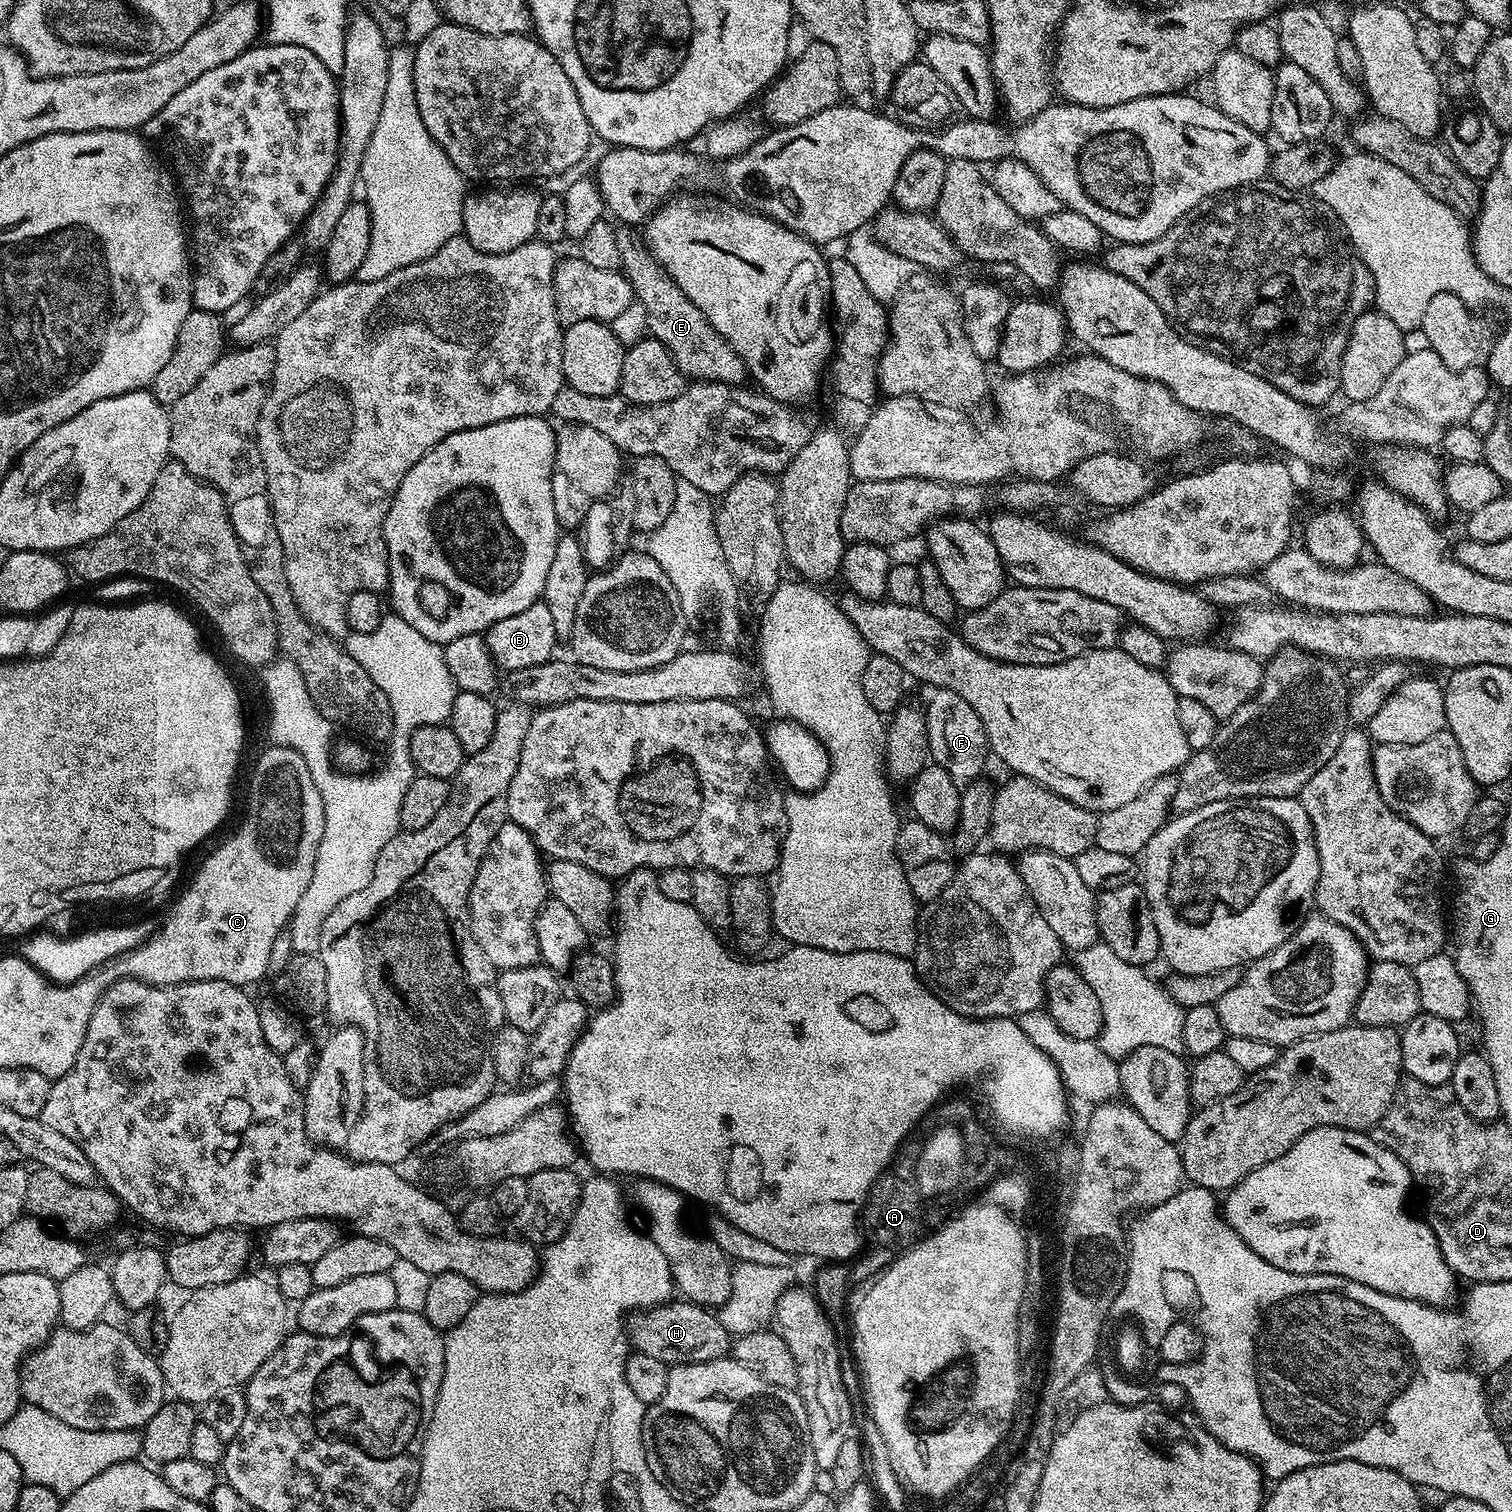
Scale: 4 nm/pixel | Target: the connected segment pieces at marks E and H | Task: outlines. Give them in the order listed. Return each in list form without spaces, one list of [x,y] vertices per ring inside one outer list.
[[[617,231],[618,250],[622,254],[620,267],[630,282],[635,303],[646,310],[647,331],[651,339],[662,342],[662,346],[670,350],[678,370],[682,370],[685,377],[696,382],[709,380],[743,385],[746,369],[734,346],[730,346],[730,342],[726,342],[726,338],[718,334],[714,326],[710,326],[706,314],[702,314],[702,310],[698,310],[698,306],[694,306],[694,302],[690,302],[690,298],[682,294],[674,278],[670,278],[670,274],[666,274],[663,266],[652,257],[652,252],[643,239],[632,232],[635,231]]]
[[[685,1298],[631,1313],[626,1336],[635,1351],[650,1354],[650,1358],[658,1358],[658,1362],[669,1366],[723,1360],[730,1352],[730,1335],[723,1328],[719,1315]]]

